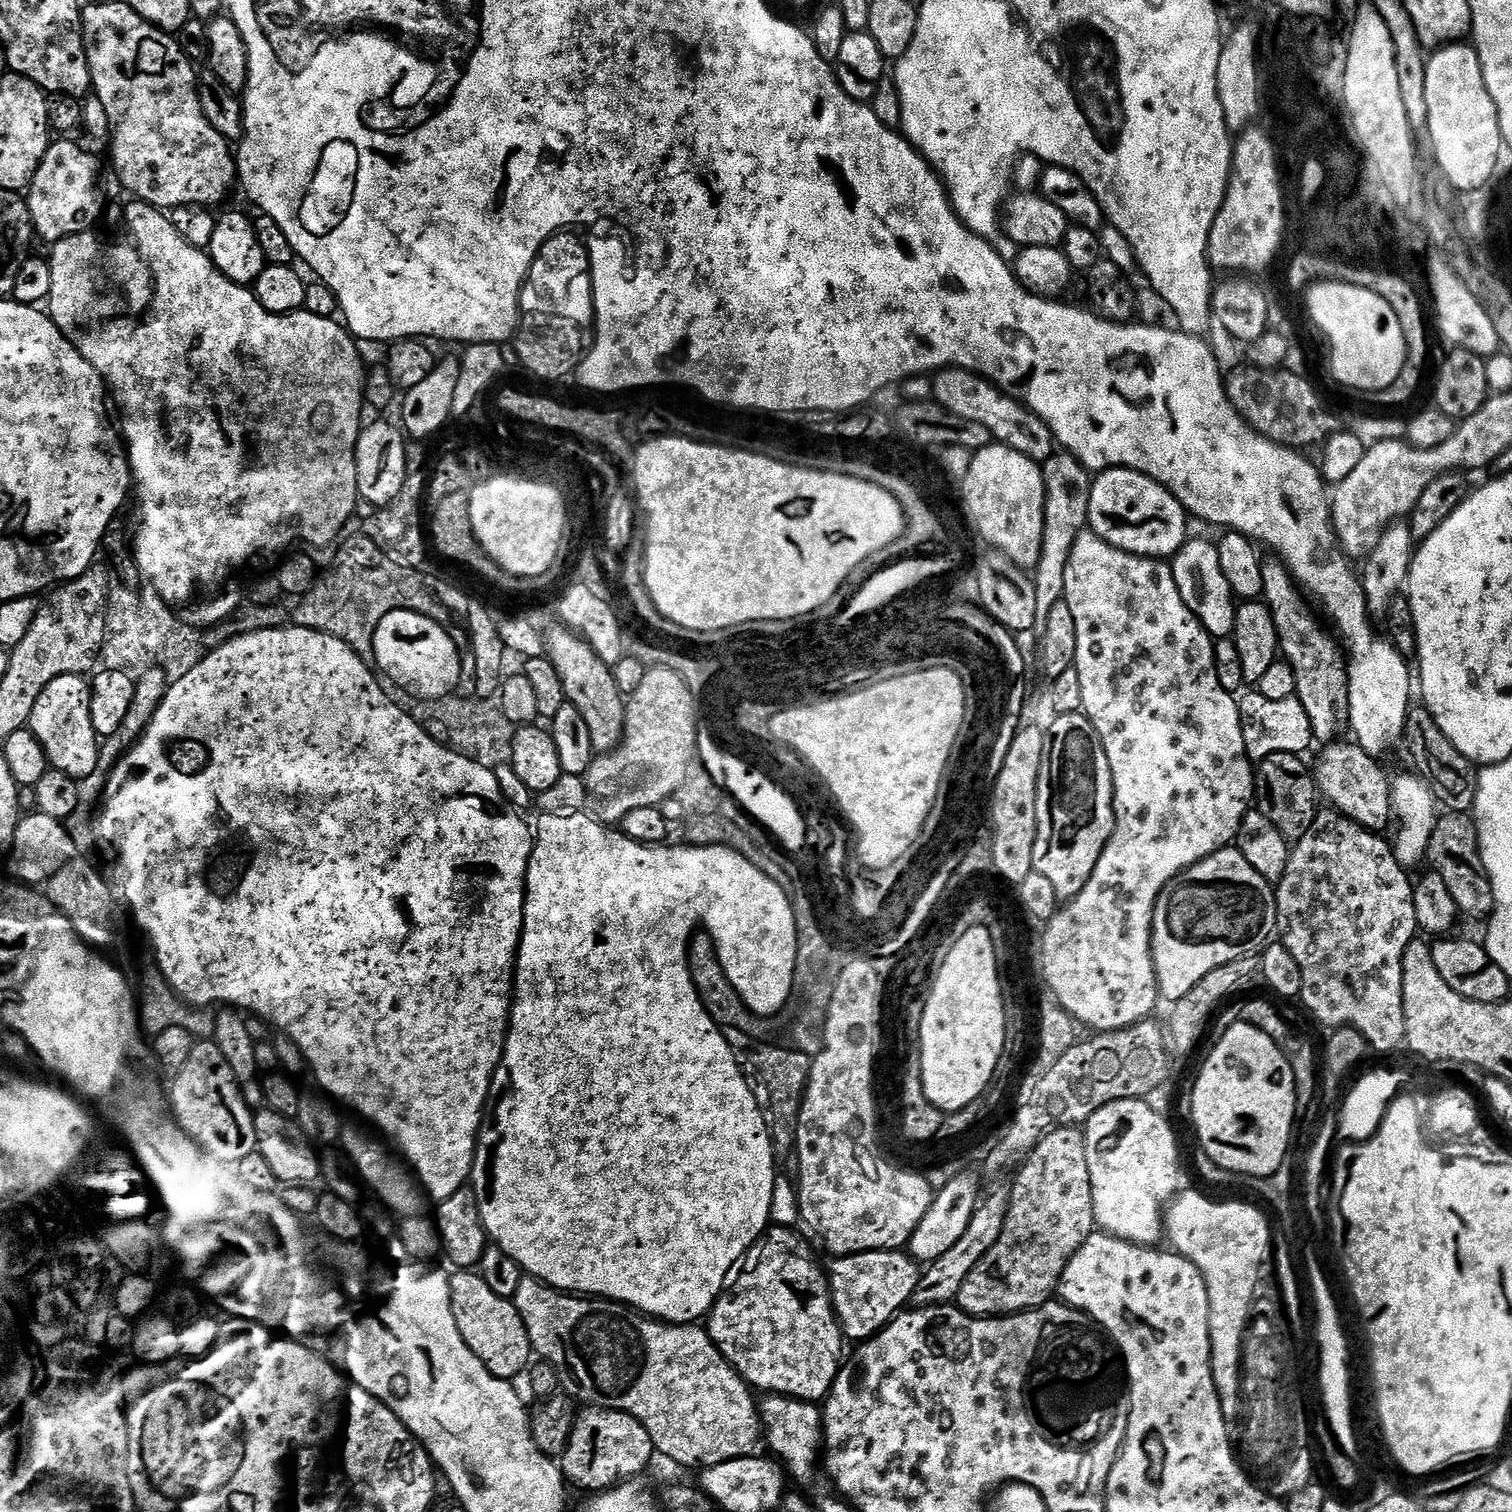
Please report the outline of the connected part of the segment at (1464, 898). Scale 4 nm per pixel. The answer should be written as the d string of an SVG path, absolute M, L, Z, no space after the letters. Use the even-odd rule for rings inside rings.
M1444 814L1437 819L1428 838L1426 864L1431 871L1442 877L1442 882L1446 882L1446 890L1450 890L1450 898L1454 898L1456 911L1461 917L1469 916L1472 920L1487 921L1496 903L1490 878L1480 857L1476 826L1467 815Z

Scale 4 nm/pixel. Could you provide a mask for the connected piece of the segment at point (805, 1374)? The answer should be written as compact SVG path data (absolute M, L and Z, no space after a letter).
M769 1227L759 1243L749 1250L734 1279L708 1313L706 1331L732 1364L732 1369L757 1393L762 1392L760 1394L809 1402L823 1401L831 1392L832 1383L845 1359L846 1337L832 1306L829 1273L825 1265L823 1268L816 1261L815 1250L792 1228Z

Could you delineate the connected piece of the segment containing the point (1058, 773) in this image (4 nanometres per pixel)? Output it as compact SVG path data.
M1078 711L1053 715L1051 719L1044 734L1046 750L1042 754L1042 774L1038 774L1040 860L1034 862L1032 871L1043 874L1054 885L1057 901L1067 902L1082 894L1086 882L1090 882L1090 874L1094 874L1094 866L1098 866L1098 858L1102 858L1102 850L1106 850L1106 842L1110 842L1110 834L1116 825L1114 792L1110 758L1106 758L1102 738L1098 738L1098 730L1094 730L1090 718Z

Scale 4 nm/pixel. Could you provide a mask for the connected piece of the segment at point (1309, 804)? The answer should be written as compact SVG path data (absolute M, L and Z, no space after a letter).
M1294 752L1270 754L1254 768L1254 804L1290 842L1300 840L1316 821L1316 777Z

